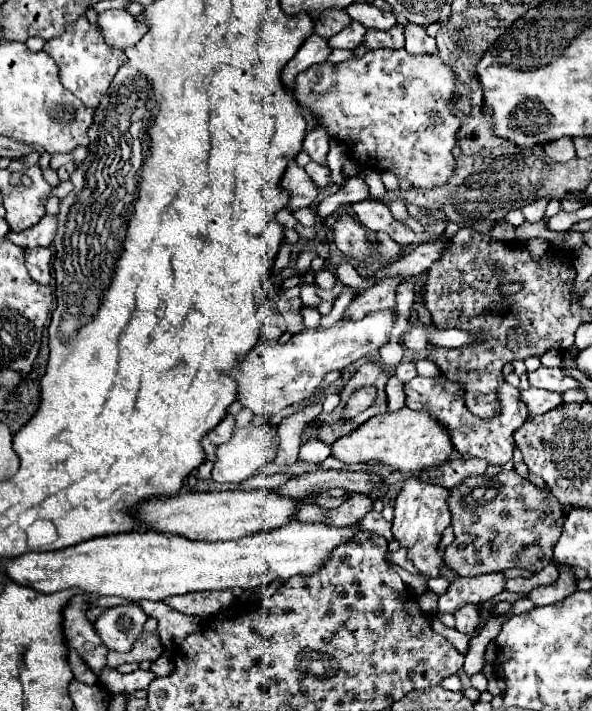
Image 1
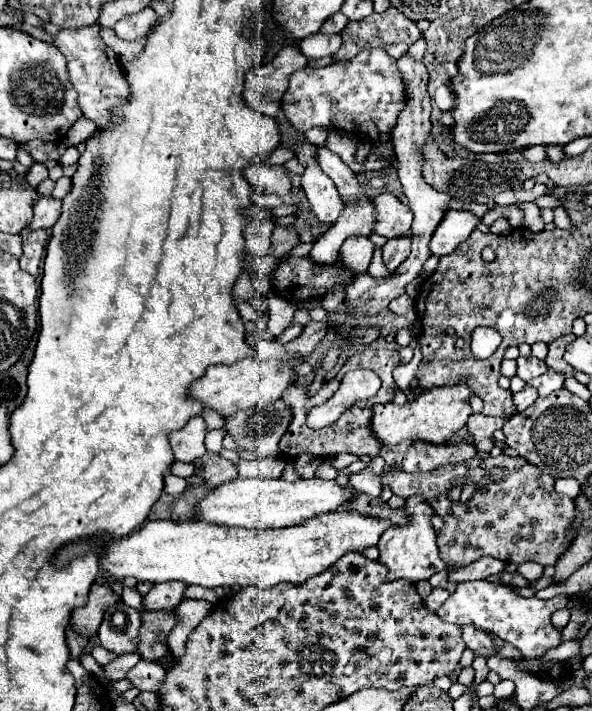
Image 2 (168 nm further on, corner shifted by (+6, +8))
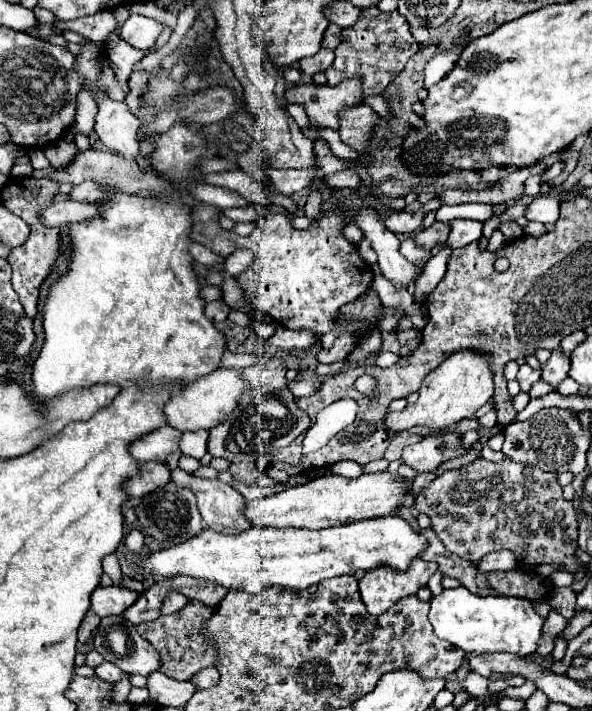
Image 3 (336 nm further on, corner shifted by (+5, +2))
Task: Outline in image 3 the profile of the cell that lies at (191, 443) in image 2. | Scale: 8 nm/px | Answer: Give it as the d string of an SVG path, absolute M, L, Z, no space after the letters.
M165 427L165 429L157 429L141 439L137 439L131 445L131 455L137 457L137 461L145 463L145 461L165 461L171 453L179 453L179 439L181 439L181 431L173 429L173 427Z

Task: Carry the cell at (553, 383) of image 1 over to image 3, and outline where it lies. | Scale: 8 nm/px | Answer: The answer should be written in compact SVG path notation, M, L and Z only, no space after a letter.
M527 363L519 367L519 373L517 373L517 381L521 385L521 391L529 391L531 385L535 381L541 379L541 369L531 369Z

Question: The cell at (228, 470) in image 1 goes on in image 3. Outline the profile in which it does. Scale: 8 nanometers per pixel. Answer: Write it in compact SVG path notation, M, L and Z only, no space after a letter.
M179 467L171 471L171 481L177 487L195 493L197 507L207 527L219 533L241 533L251 527L251 523L241 515L245 499L229 483L221 483L219 479L201 479Z

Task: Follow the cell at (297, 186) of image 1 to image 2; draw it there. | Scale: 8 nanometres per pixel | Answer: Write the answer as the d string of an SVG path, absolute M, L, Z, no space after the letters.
M264 163L248 165L242 171L242 175L256 193L276 193L284 197L292 189L290 177L282 165L276 165L276 167L270 167Z

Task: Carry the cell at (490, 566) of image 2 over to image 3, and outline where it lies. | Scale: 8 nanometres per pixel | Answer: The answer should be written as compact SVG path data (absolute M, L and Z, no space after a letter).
M499 551L499 553L489 553L477 563L479 573L491 573L491 571L509 571L515 569L517 561L511 551Z

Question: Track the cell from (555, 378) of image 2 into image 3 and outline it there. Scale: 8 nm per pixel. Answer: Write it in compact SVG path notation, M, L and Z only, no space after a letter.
M553 349L551 359L543 367L541 379L545 379L547 383L553 385L553 389L557 389L559 383L567 377L567 373L569 373L569 359L561 355L561 349Z

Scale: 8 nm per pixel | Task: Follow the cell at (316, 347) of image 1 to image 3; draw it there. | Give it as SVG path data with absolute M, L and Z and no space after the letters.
M217 369L201 379L197 379L195 383L191 383L189 387L181 389L177 395L173 395L173 399L165 405L165 417L167 423L175 429L183 429L183 431L197 431L197 429L211 429L221 425L229 415L233 415L233 409L237 409L243 393L249 391L249 383L241 377L239 369Z

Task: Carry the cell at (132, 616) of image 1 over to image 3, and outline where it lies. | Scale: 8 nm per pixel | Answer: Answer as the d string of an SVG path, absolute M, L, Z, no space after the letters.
M111 615L101 619L93 635L95 649L125 673L149 675L159 669L159 655L155 647L145 641L135 625L129 625L123 615Z

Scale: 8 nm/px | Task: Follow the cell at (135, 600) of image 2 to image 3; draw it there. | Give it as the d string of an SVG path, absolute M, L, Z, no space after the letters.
M114 553L107 555L102 561L103 572L105 572L116 586L123 586L122 572L120 565Z

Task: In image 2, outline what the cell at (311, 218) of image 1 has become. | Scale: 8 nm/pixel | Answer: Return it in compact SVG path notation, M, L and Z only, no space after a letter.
M258 194L258 199L254 199L254 195L252 195L252 201L254 201L256 205L266 209L272 209L283 204L283 199L277 195Z

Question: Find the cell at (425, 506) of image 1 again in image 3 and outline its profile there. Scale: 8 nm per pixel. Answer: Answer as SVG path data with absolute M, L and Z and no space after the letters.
M413 559L413 565L405 573L397 573L397 569L371 569L359 581L359 593L367 611L371 615L385 613L395 601L401 597L417 593L419 587L425 587L433 573L439 571L437 563L429 563L423 559Z

